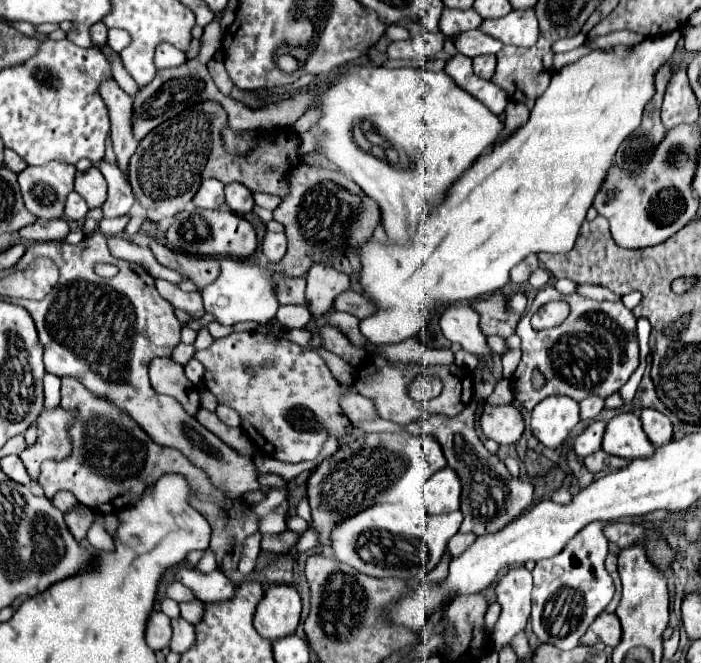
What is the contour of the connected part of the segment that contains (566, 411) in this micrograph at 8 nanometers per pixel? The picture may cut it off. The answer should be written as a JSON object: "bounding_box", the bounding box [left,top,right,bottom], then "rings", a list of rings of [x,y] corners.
{"bounding_box":[532,395,580,447],"rings":[[[566,395],[540,401],[532,411],[532,433],[546,447],[558,447],[580,421],[580,405]]]}

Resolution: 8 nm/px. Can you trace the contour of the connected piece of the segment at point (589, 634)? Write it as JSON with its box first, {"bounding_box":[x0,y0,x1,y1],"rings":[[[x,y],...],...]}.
{"bounding_box":[580,613,622,647],"rings":[[[600,613],[598,619],[588,627],[588,631],[584,633],[584,637],[580,639],[582,645],[594,645],[598,641],[602,641],[608,647],[616,647],[622,639],[622,627],[616,615],[612,613]]]}

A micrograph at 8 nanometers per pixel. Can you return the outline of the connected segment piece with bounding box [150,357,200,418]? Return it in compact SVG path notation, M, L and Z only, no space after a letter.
M166 357L154 359L150 363L150 385L154 387L154 391L178 399L187 413L195 418L200 409L200 401L194 385L186 379L182 365Z

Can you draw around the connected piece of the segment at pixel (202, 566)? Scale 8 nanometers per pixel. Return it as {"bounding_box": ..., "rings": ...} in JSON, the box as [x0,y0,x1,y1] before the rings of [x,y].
{"bounding_box":[196,549,216,573],"rings":[[[206,549],[206,551],[204,551],[204,555],[202,555],[200,563],[196,565],[196,569],[202,571],[202,573],[212,573],[212,571],[216,569],[216,559],[214,559],[214,555],[212,555],[212,549]]]}

